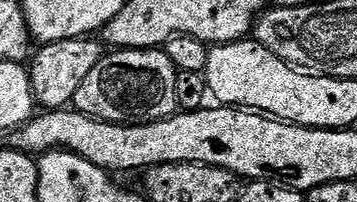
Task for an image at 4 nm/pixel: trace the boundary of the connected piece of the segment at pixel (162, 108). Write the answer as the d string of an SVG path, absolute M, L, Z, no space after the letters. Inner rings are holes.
M114 49L103 54L96 69L84 77L80 89L76 89L73 106L85 115L107 119L110 123L155 123L158 119L170 118L179 110L176 101L177 80L178 70L165 50Z

